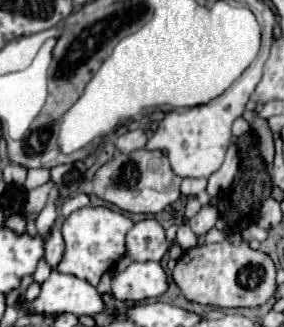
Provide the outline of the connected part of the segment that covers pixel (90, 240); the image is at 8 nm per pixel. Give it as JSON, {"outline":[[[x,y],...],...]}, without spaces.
{"outline":[[[83,207],[73,211],[63,223],[65,255],[57,271],[85,279],[95,287],[99,277],[125,255],[125,235],[131,227],[133,221],[129,217],[107,207]]]}

